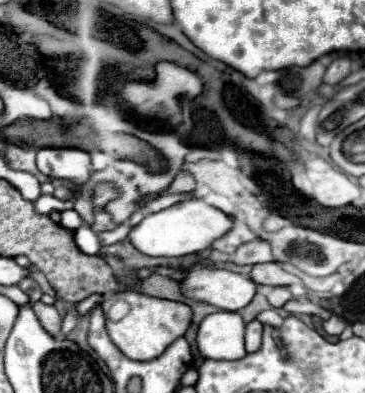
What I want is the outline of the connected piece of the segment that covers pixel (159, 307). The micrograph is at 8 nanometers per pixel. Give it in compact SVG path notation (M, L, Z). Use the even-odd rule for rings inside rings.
M122 290L108 296L108 300L104 298L102 312L106 316L106 330L110 340L130 360L158 358L176 338L184 336L192 320L192 310L186 304L152 298L134 290Z

